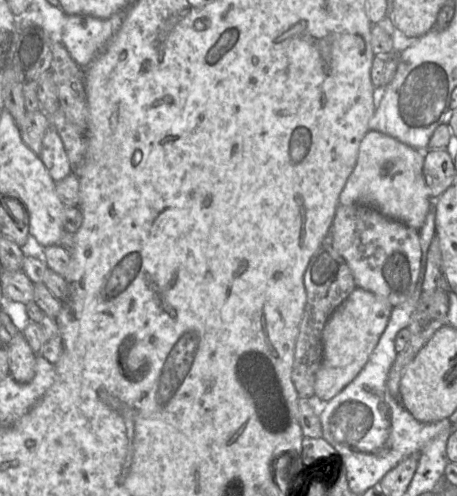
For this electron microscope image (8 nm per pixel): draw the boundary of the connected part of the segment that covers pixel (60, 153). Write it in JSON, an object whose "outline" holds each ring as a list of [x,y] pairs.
{"outline":[[[49,127],[43,137],[39,157],[55,182],[64,179],[71,173],[63,141],[53,127]]]}

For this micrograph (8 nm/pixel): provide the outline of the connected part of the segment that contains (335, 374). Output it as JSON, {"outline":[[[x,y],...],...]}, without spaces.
{"outline":[[[356,287],[334,310],[322,330],[322,362],[316,373],[314,397],[305,398],[314,402],[328,402],[340,393],[362,370],[367,363],[379,338],[385,330],[393,306],[382,296]]]}

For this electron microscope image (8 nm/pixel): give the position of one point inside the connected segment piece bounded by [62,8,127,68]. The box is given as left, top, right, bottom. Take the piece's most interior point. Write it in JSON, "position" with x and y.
{"position":[84,37]}

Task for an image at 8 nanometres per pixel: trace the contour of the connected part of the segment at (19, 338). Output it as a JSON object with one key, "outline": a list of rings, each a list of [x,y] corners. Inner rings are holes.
{"outline":[[[18,334],[8,343],[9,375],[18,383],[28,383],[35,376],[36,354],[23,334]]]}

